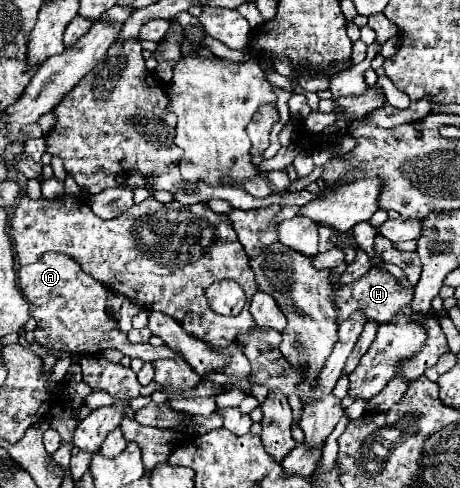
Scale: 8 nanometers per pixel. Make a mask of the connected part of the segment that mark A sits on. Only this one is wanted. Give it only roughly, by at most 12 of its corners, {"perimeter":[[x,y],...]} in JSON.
{"perimeter":[[42,254],[18,282],[36,342],[78,356],[116,348],[142,362],[180,356],[130,344],[108,290],[70,256]]}

